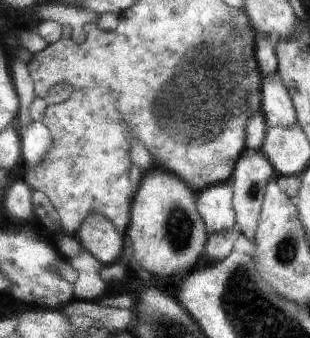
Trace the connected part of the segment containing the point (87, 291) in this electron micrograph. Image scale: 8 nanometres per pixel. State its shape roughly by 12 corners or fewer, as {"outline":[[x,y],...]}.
{"outline":[[83,247],[72,262],[80,272],[76,284],[82,300],[102,300],[108,284],[103,263]]}

